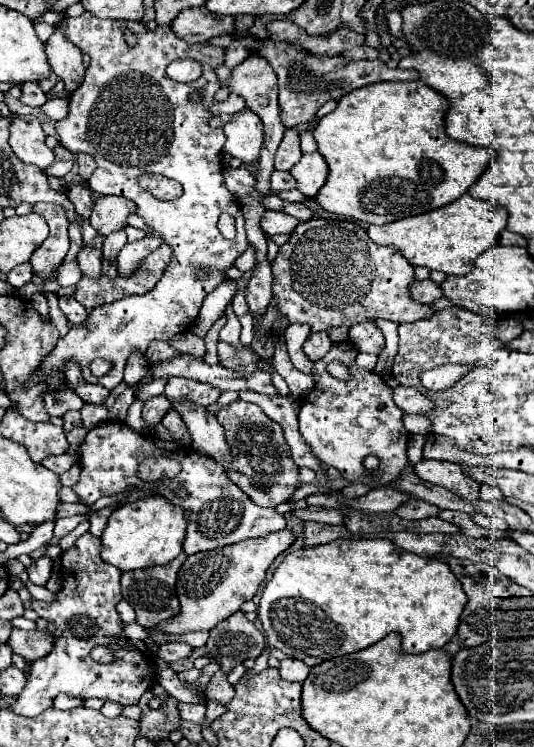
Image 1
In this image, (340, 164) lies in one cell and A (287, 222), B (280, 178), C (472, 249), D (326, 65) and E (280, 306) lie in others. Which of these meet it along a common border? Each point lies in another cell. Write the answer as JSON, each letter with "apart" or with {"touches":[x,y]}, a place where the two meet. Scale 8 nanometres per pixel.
{"A":"apart","B":"apart","C":{"touches":[418,214]},"D":{"touches":[376,83]},"E":{"touches":[356,221]}}

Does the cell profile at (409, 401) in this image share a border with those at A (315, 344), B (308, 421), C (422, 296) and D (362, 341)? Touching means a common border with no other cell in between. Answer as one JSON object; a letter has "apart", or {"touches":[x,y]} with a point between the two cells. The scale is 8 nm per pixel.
{"A":"apart","B":{"touches":[396,403]},"C":"apart","D":"apart"}

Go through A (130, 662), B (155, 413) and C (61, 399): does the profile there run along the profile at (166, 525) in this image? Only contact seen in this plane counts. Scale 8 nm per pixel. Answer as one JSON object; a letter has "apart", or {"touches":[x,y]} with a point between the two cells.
{"A":{"touches":[105,561]},"B":"apart","C":"apart"}

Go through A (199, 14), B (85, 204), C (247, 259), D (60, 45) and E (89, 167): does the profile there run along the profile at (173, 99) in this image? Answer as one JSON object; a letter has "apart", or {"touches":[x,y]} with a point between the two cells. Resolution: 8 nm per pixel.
{"A":{"touches":[184,39]},"B":{"touches":[91,189]},"C":{"touches":[239,255]},"D":{"touches":[69,39]},"E":{"touches":[94,161]}}

